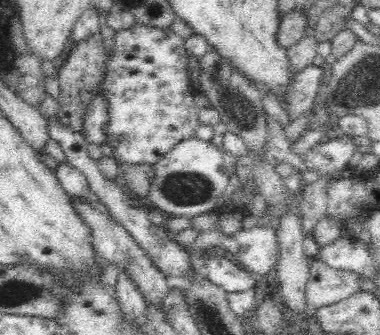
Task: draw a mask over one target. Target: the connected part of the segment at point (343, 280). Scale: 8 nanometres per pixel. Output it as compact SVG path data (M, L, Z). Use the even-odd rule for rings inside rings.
M318 257L309 264L305 296L310 309L328 306L362 290L360 277L346 270L334 270Z

